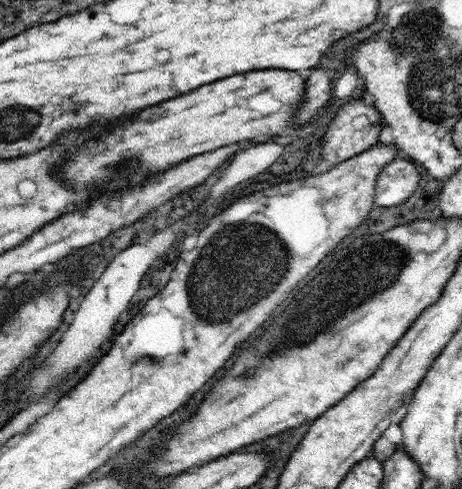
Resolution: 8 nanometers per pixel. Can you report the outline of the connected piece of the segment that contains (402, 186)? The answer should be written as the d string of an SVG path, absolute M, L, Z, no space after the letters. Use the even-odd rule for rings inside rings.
M394 158L376 178L374 205L394 206L406 202L418 188L419 180L420 173L412 165L412 160Z

